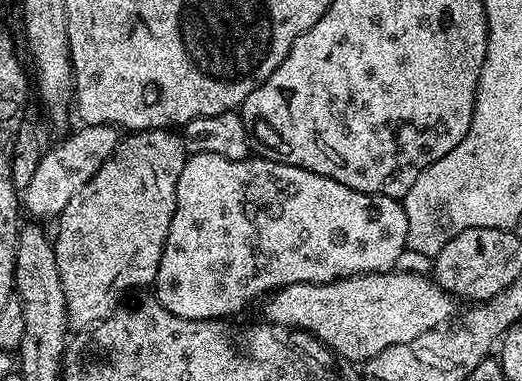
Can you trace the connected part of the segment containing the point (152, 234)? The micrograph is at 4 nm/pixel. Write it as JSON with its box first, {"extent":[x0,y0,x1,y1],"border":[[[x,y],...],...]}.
{"extent":[54,128,186,328],"border":[[[168,128],[141,130],[131,138],[132,142],[121,141],[118,156],[104,162],[86,188],[82,188],[58,216],[60,227],[54,233],[58,276],[62,276],[62,288],[66,292],[69,323],[73,327],[80,326],[76,328],[91,328],[104,321],[121,305],[120,297],[128,289],[151,287],[158,276],[158,264],[174,220],[178,176],[182,176],[186,157],[184,140]]]}

